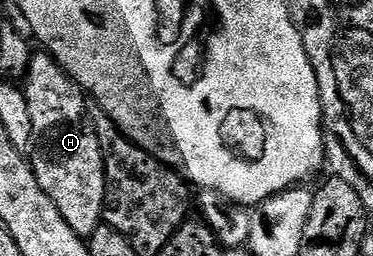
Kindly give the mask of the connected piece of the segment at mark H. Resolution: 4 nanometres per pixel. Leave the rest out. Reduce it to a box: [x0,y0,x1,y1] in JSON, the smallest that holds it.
[23,52,107,239]

